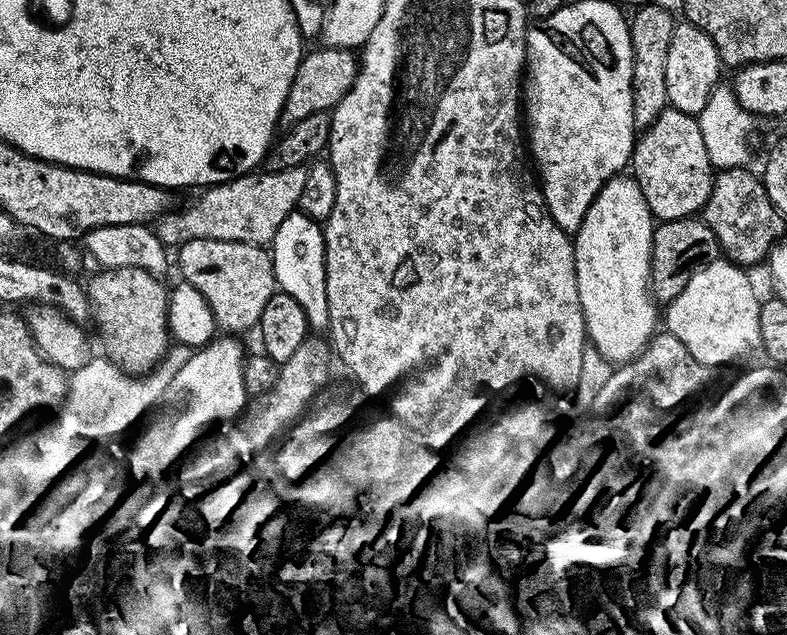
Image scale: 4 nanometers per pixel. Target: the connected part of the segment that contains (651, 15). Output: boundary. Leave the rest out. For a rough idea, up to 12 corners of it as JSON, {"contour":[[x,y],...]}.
{"contour":[[668,8],[631,13],[637,129],[669,107],[666,53],[678,23]]}

